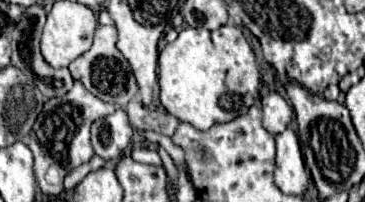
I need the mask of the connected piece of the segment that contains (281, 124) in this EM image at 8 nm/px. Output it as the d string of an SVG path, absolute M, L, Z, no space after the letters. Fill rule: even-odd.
M269 92L267 96L263 96L263 126L271 134L279 134L281 130L285 130L291 114L291 106L277 92Z

